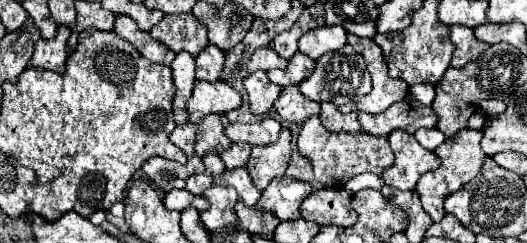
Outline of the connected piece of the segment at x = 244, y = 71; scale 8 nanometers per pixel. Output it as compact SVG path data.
M269 45L267 47L259 47L251 59L241 67L241 77L247 77L255 71L271 71L271 69L285 69L287 61L281 59Z

